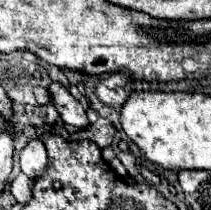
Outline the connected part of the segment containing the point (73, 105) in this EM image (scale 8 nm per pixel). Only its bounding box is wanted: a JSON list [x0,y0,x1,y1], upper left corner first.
[49,82,89,128]

